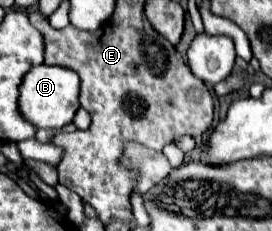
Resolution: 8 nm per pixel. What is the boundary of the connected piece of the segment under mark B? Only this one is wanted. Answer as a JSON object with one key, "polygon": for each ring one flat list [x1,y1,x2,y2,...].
{"polygon":[[33,66,19,86,19,108,27,122,35,128,61,128,69,124,79,110,79,76,63,66]]}

